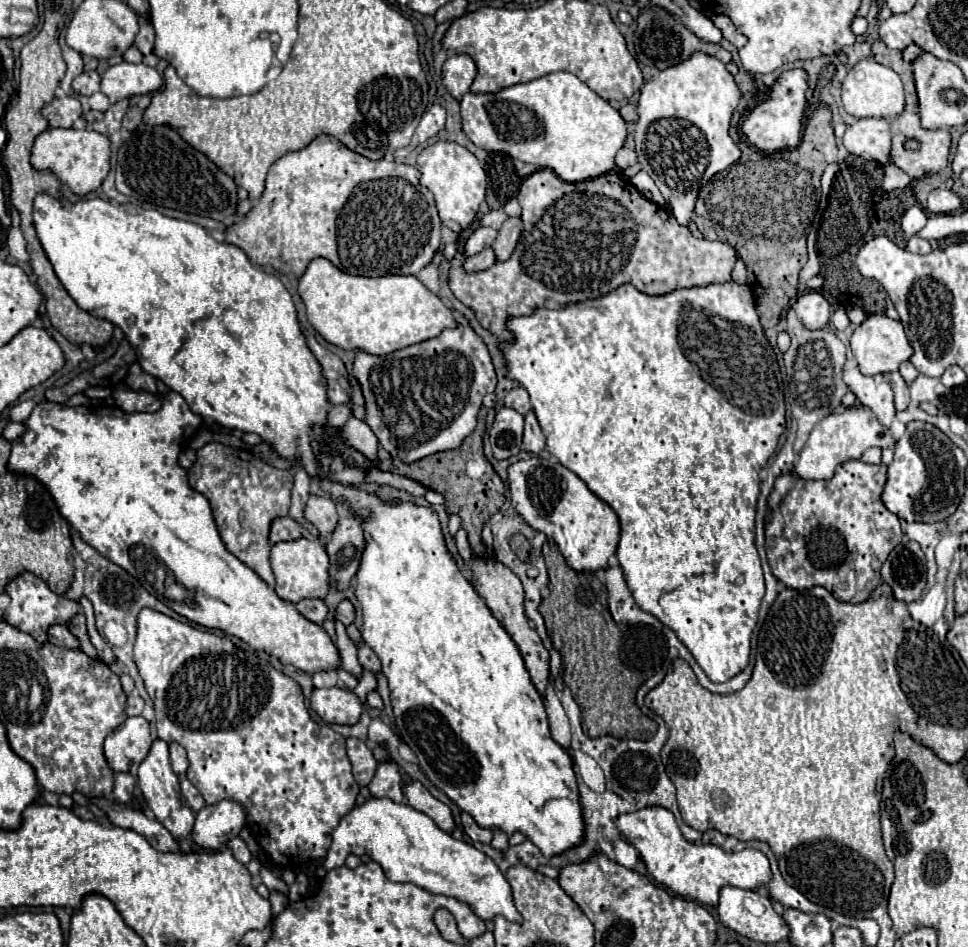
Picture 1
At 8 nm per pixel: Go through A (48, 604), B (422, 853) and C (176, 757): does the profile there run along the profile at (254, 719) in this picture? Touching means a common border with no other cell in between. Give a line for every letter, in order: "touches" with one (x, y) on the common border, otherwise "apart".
A: apart
B: touches (333, 831)
C: touches (185, 752)

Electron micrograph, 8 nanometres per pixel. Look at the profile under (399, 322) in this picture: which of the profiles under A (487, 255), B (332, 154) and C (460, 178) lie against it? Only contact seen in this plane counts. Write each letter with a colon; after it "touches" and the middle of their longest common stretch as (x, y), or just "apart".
A: apart
B: touches (349, 273)
C: apart

